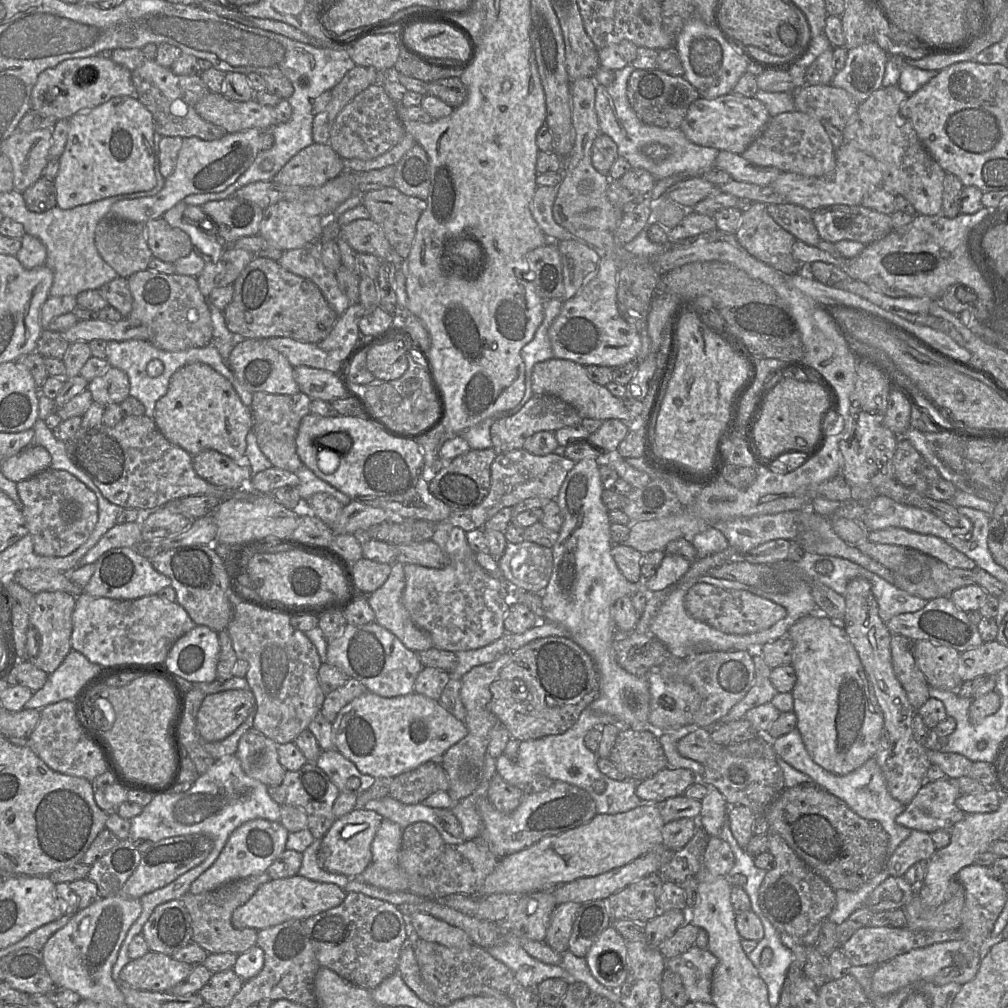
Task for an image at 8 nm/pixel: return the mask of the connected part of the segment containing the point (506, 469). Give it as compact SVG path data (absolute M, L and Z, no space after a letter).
M525 449L512 450L497 455L491 465L491 485L486 498L474 508L453 511L444 523L459 527L465 532L482 529L484 524L505 507L514 507L528 498L556 500L560 488L576 462L556 453L533 455Z

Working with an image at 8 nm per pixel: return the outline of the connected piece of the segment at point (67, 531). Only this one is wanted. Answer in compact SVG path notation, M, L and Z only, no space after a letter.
M49 468L17 482L16 488L36 554L52 557L68 556L92 534L98 521L97 498L70 473Z

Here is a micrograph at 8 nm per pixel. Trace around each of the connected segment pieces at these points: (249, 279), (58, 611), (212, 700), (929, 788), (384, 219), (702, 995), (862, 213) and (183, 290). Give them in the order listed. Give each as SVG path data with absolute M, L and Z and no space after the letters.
M254 257L235 280L233 287L233 298L223 313L227 329L239 339L287 337L318 344L329 335L338 318L313 282L285 270L278 262L269 258Z
M44 591L33 595L29 621L30 627L38 635L38 651L35 658L31 658L29 661L37 668L50 674L59 667L66 655L72 650L72 613L76 597L62 591Z
M227 690L206 695L196 715L196 728L207 742L217 742L231 735L255 707L249 690Z
M944 777L925 782L905 810L896 817L896 823L928 833L950 831L966 816L955 804L961 792L953 779Z
M391 186L363 193L361 202L368 210L370 219L383 229L394 253L399 258L407 260L416 234L417 222L427 208L426 200L405 195L396 187Z
M692 946L683 954L667 960L666 968L677 973L689 1001L712 1003L712 978L718 959L708 949Z
M832 205L812 211L820 239L836 243L852 240L868 245L887 236L893 229L890 215L861 205Z
M144 270L126 279L132 294L132 310L128 319L140 321L151 330L151 343L155 347L177 352L207 346L213 335L208 299L199 290L196 277L163 274Z

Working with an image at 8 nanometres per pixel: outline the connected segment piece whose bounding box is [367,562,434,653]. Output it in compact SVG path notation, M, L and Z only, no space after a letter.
M394 562L385 583L367 595L375 621L392 632L408 649L418 653L434 647L428 632L411 619L402 602L406 585L404 564Z

